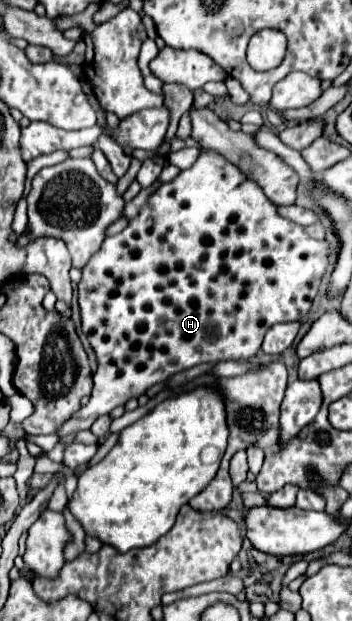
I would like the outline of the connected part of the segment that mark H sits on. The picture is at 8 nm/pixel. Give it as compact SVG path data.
M201 150L201 156L197 158L197 162L179 172L177 178L173 178L169 184L161 184L155 192L149 194L147 202L141 206L139 214L135 218L129 220L127 228L123 228L119 234L109 236L103 240L101 250L89 260L89 264L83 268L83 278L79 282L79 312L81 312L81 330L87 336L95 358L97 358L97 372L93 374L93 394L87 406L83 406L71 420L67 420L61 430L59 436L63 438L69 432L79 432L79 430L89 430L91 424L103 416L109 414L113 408L123 406L127 400L131 398L139 398L141 394L145 394L147 388L167 380L169 376L187 370L191 366L199 366L205 362L221 362L221 360L249 360L251 356L255 356L261 348L263 336L265 332L275 324L275 322L291 322L291 320L301 320L309 308L311 302L321 286L321 276L325 274L327 266L329 266L329 244L325 240L315 240L311 236L305 234L303 226L293 224L287 218L281 218L277 214L277 208L271 204L271 200L267 200L267 196L263 194L263 190L259 190L259 186L251 180L247 180L237 166L233 166L231 162L227 162L223 156L209 152L209 150Z

